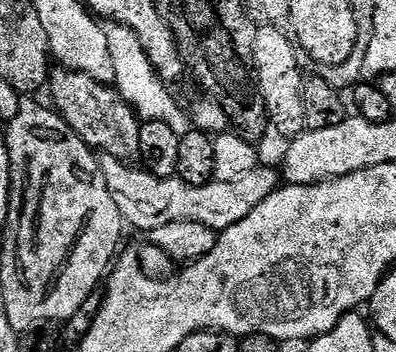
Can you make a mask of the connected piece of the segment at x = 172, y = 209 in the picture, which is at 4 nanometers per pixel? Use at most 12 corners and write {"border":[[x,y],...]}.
{"border":[[102,154],[123,219],[149,232],[196,220],[219,232],[280,185],[259,164],[203,186]]}

